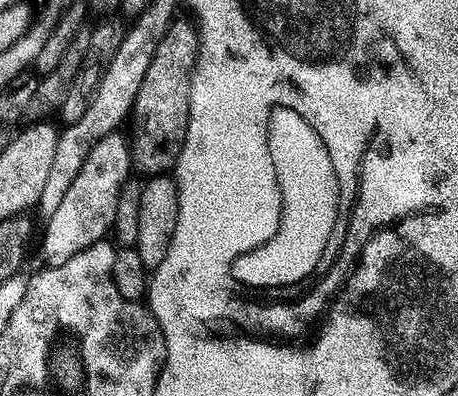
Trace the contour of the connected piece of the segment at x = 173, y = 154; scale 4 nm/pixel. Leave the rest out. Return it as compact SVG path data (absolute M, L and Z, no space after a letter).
M174 19L163 34L159 46L155 50L155 58L151 58L151 66L147 66L147 74L143 74L143 86L139 86L137 100L133 103L133 112L141 112L141 121L137 124L137 133L131 136L131 151L136 171L146 174L168 173L177 163L177 155L181 152L181 144L185 140L185 127L188 122L189 99L191 98L191 69L197 63L197 53L201 40L197 36L197 26L192 19Z

